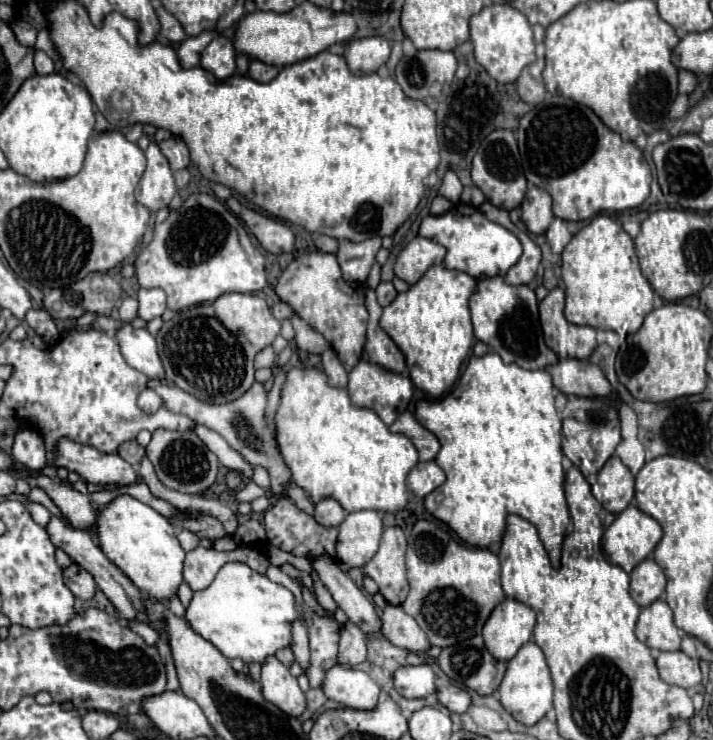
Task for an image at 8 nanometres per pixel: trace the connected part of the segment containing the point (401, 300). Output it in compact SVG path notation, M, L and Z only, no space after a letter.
M436 265L430 267L424 277L406 293L398 293L398 297L384 309L380 317L382 329L406 355L406 367L414 387L432 399L442 397L454 385L460 375L462 361L474 343L468 311L468 299L474 291L474 277Z

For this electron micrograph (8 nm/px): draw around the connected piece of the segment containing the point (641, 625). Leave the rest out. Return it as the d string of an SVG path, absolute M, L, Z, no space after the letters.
M658 599L640 611L636 623L636 637L652 649L678 651L684 631L672 621L672 609L666 601Z

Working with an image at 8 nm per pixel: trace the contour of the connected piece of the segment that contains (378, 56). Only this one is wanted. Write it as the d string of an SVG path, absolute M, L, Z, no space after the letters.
M364 37L354 39L346 45L344 59L352 73L374 73L380 65L386 63L390 55L390 43L382 37Z

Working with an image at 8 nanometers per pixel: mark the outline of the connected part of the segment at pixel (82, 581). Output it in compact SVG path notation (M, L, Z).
M78 563L64 569L64 583L76 597L84 597L84 601L90 601L96 595L94 577L86 569L78 567Z

